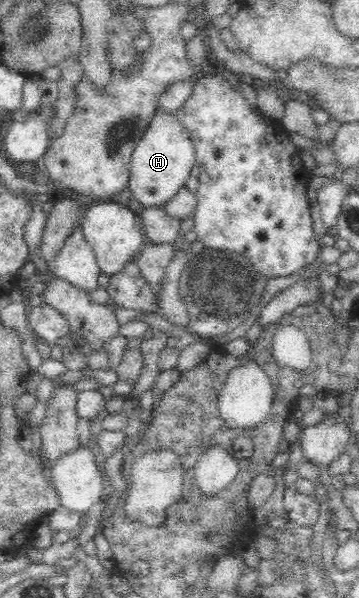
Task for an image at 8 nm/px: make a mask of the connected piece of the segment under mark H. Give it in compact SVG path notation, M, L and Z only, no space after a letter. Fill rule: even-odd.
M158 108L150 123L151 126L136 143L131 154L131 168L126 186L144 208L164 207L168 204L178 190L185 187L186 180L190 178L190 170L195 164L195 148L190 134L180 125L176 115L166 114Z

